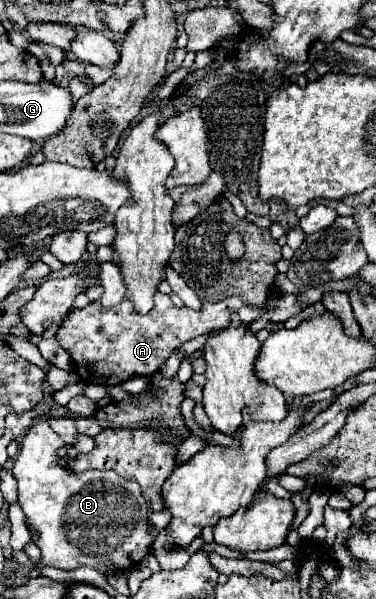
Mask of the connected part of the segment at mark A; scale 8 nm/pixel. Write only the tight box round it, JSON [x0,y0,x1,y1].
[57,291,309,387]

